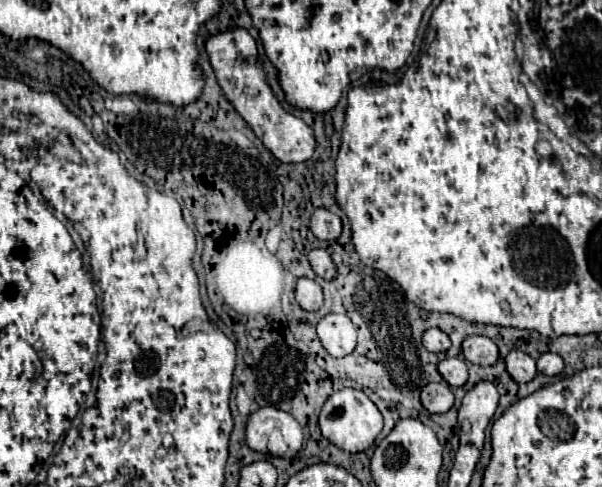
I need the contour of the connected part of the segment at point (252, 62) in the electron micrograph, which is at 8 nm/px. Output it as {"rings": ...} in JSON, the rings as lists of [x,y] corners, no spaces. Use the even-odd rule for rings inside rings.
{"rings":[[[235,28],[235,30],[221,32],[217,36],[211,36],[205,44],[205,50],[215,68],[215,76],[217,76],[219,86],[223,88],[223,94],[235,106],[241,118],[251,126],[255,136],[263,140],[265,148],[281,162],[309,160],[315,152],[313,128],[305,120],[283,110],[283,106],[279,104],[277,96],[273,94],[273,90],[269,88],[265,80],[265,72],[261,70],[257,62],[259,52],[257,52],[255,38],[247,30]]]}

